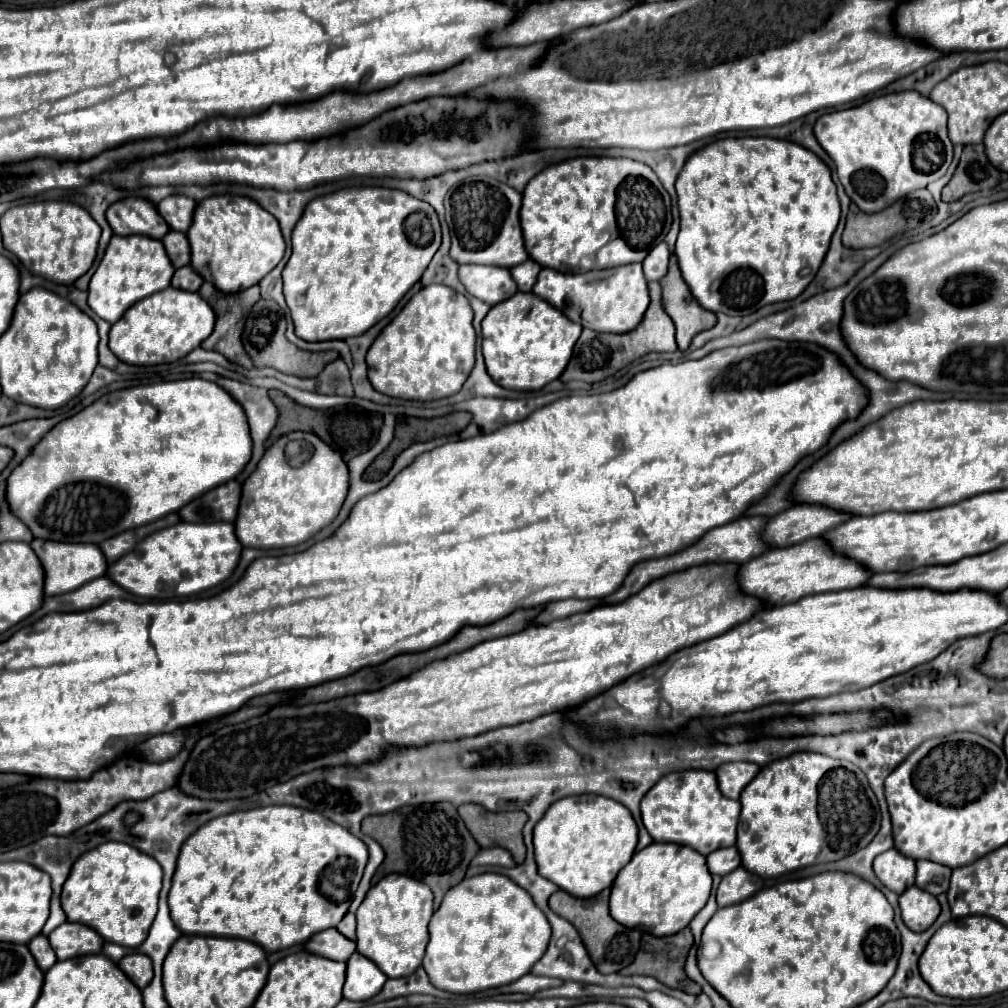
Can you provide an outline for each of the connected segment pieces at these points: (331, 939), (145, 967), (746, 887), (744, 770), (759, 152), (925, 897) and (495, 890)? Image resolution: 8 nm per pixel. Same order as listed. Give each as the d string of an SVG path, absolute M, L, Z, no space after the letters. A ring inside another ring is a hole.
M329 928L329 930L315 934L305 944L305 952L317 954L317 956L323 956L329 960L343 960L345 962L355 952L355 942L341 936L335 928Z
M129 954L119 960L117 964L141 990L151 982L153 978L153 964L151 958L145 954Z
M739 866L737 870L723 876L723 880L717 888L717 904L721 908L739 904L739 902L747 900L749 896L753 896L757 890L759 890L759 882L755 884L755 876L749 874L743 866Z
M729 762L729 764L721 764L715 774L717 774L717 782L719 782L719 790L731 798L731 800L739 800L741 790L757 776L761 768L753 762Z
M725 138L725 140L717 140L717 142L697 150L689 156L681 176L677 178L675 188L679 194L679 212L681 212L681 232L679 232L679 238L675 244L675 256L679 260L681 274L683 274L685 282L689 284L693 296L699 300L699 304L705 310L723 312L729 316L745 316L745 314L751 314L767 304L797 298L811 282L811 278L801 278L799 272L805 266L809 266L813 270L813 274L819 270L819 266L829 250L831 236L839 224L839 216L841 216L837 188L833 184L831 172L825 166L825 162L819 160L811 150L797 146L795 142L789 142L789 140L777 140L777 138Z
M911 886L899 896L899 908L905 926L909 926L913 932L927 930L941 912L937 898L917 886Z
M479 874L461 880L461 884L453 886L445 894L439 910L429 922L429 936L423 968L429 974L431 984L439 990L471 994L511 984L513 980L531 972L533 964L545 954L551 938L551 928L545 920L545 914L533 904L533 898L523 888L517 888L513 880L501 874Z

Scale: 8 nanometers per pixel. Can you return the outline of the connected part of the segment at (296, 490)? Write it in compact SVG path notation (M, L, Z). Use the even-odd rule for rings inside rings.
M291 432L267 448L257 468L241 486L241 504L235 520L237 538L245 548L287 548L297 546L333 522L349 490L349 470L341 456L319 436ZM289 442L307 442L311 456L291 466L285 448Z

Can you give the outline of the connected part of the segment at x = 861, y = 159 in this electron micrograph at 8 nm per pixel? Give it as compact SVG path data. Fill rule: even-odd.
M913 90L885 94L879 98L871 98L859 106L825 114L815 122L815 136L817 142L823 146L823 150L835 162L837 176L849 198L863 212L869 214L891 206L895 200L913 190L927 188L927 184L931 184L933 180L939 180L939 176L947 172L953 158L953 144L947 138L945 108Z

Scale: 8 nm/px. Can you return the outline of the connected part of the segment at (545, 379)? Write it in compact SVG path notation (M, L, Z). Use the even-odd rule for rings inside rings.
M517 292L509 300L499 302L489 310L489 314L483 320L483 356L489 376L503 388L515 388L515 390L539 390L551 380L559 378L565 370L573 346L581 334L581 326L573 324L567 316L561 316L557 308L547 304L545 300L537 298L535 294Z

